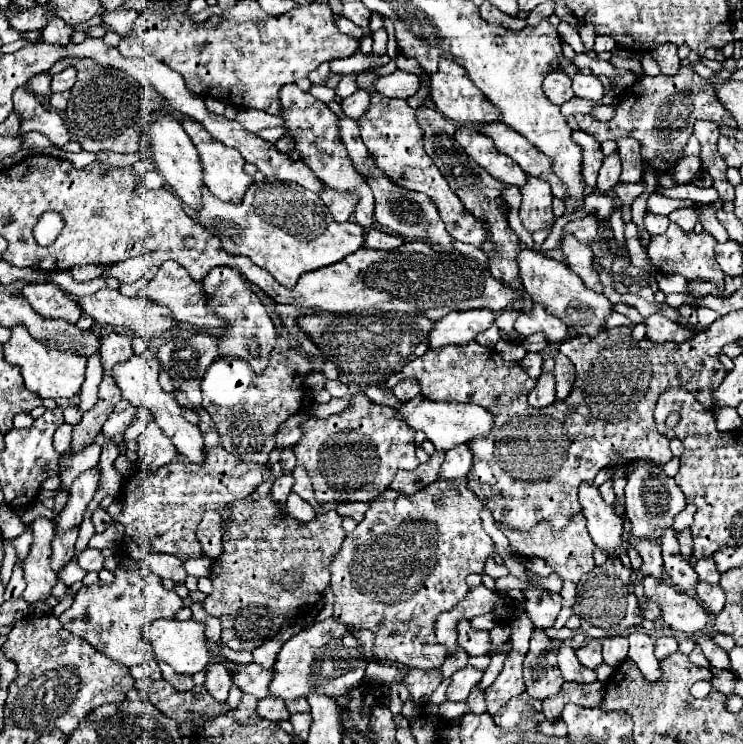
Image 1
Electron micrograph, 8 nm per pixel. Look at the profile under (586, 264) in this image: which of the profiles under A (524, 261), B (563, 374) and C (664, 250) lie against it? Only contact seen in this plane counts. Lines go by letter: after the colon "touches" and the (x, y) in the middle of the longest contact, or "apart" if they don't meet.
A: touches (582, 280)
B: apart
C: apart

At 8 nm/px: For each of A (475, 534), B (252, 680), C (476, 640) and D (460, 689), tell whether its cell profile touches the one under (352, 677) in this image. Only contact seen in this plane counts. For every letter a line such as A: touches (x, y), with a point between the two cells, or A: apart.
A: touches (359, 629)
B: touches (270, 682)
C: apart
D: apart

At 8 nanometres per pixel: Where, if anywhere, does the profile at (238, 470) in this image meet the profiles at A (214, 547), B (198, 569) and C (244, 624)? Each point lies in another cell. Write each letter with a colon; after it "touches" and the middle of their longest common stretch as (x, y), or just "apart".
A: touches (197, 527)
B: touches (192, 557)
C: touches (234, 500)

